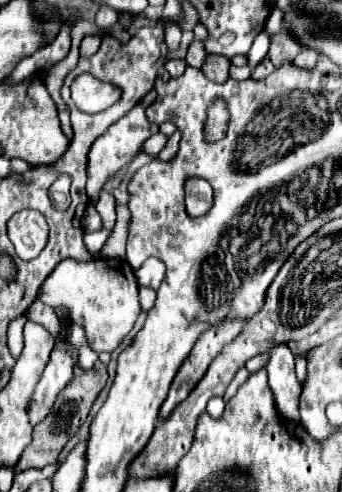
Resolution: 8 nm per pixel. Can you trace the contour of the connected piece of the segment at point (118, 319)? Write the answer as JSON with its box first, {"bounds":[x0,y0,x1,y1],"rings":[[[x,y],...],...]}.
{"bounds":[39,258,141,352],"rings":[[[73,258],[63,260],[47,276],[39,290],[39,298],[53,308],[69,308],[73,322],[83,326],[89,348],[95,352],[113,352],[129,334],[141,312],[137,278],[129,262],[121,258],[97,258],[93,262],[79,262]]]}

